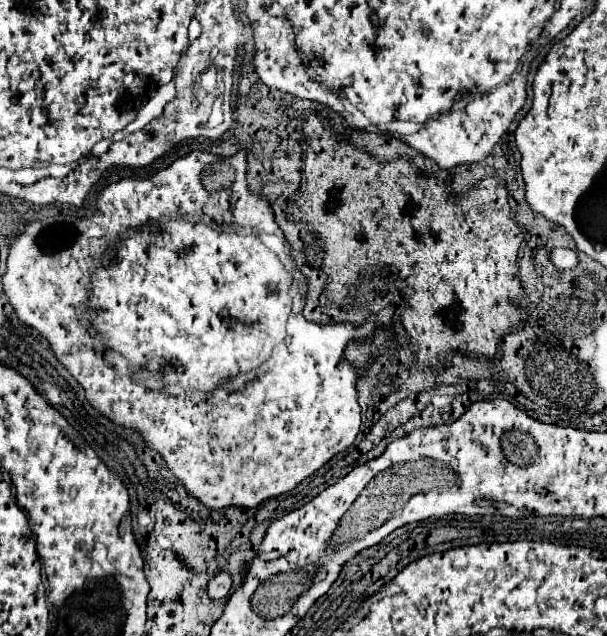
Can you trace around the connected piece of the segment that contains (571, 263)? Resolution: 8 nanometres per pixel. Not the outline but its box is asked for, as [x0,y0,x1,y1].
[550,249,578,269]

